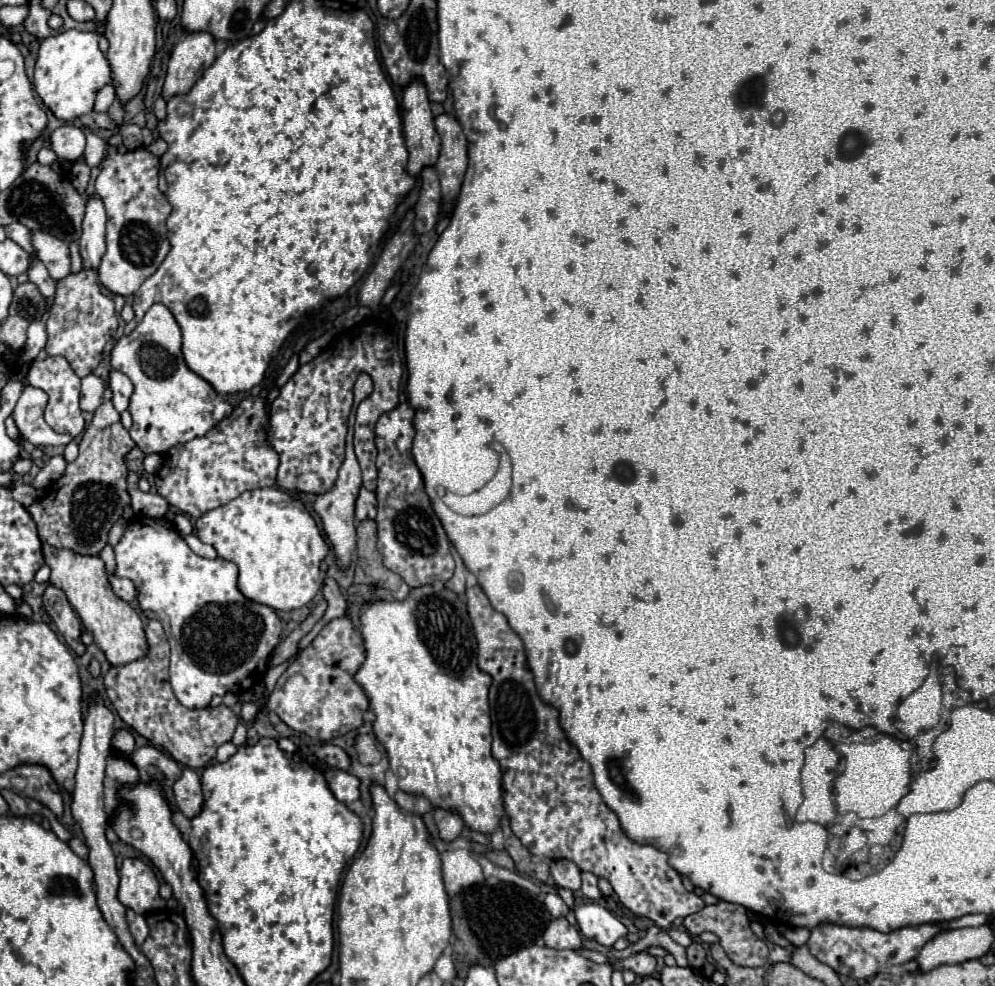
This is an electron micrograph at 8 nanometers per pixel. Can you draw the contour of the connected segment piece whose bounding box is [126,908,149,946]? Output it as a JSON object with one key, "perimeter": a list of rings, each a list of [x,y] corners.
{"perimeter":[[[128,908],[126,910],[126,919],[127,924],[129,924],[129,930],[131,930],[131,936],[133,936],[133,940],[135,940],[135,944],[141,946],[141,944],[145,942],[147,934],[149,934],[149,928],[147,928],[145,918],[139,916],[139,914],[135,914],[135,912],[131,912],[131,908]]]}

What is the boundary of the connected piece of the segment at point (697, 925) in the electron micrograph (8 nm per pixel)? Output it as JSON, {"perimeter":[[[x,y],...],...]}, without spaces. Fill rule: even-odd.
{"perimeter":[[[719,900],[715,906],[705,906],[703,910],[699,910],[697,914],[691,914],[685,918],[685,928],[691,928],[689,932],[693,936],[699,936],[703,932],[713,932],[719,936],[721,940],[721,946],[723,950],[727,952],[727,956],[731,958],[733,964],[737,966],[749,966],[749,968],[759,968],[759,966],[765,966],[767,964],[767,956],[769,956],[769,950],[765,946],[763,940],[759,940],[753,930],[749,928],[749,918],[747,918],[747,910],[743,906],[737,906],[737,904],[729,904],[729,902],[723,902]]]}

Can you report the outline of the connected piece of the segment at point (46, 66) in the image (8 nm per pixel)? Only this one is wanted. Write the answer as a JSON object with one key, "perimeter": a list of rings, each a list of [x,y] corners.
{"perimeter":[[[67,30],[39,42],[33,86],[43,104],[65,122],[71,122],[93,110],[97,92],[111,82],[111,68],[105,54],[99,50],[99,36],[95,32]]]}

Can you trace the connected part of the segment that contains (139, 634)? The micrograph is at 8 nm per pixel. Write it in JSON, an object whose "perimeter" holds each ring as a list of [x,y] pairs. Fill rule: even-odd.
{"perimeter":[[[49,544],[43,546],[43,556],[45,564],[51,568],[49,582],[59,586],[67,594],[83,626],[93,634],[95,644],[105,652],[105,658],[111,666],[123,666],[147,654],[149,644],[145,638],[143,622],[139,614],[111,590],[111,584],[105,574],[105,564],[99,556],[81,556],[73,550],[57,550]]]}

